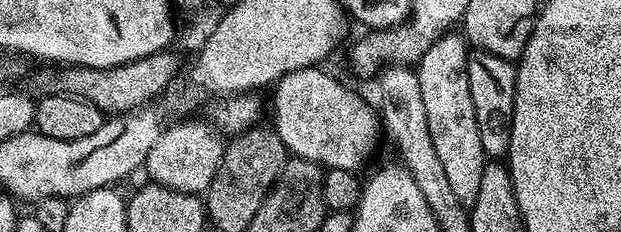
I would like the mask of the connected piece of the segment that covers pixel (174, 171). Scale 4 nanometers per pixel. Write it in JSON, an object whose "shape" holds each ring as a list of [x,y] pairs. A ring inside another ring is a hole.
{"shape":[[[181,120],[166,126],[159,140],[155,140],[151,152],[147,152],[143,170],[153,177],[150,179],[158,186],[166,186],[175,192],[201,196],[209,189],[227,142],[217,135],[215,127],[208,126],[205,122],[189,121],[193,120]]]}

